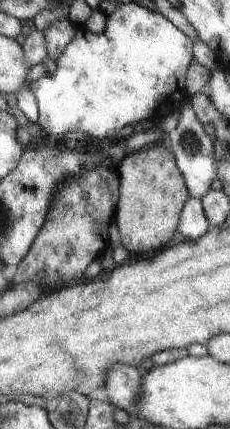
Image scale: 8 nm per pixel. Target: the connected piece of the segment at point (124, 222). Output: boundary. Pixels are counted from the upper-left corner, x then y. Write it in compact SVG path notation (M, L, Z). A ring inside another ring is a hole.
M150 144L142 151L127 153L117 163L117 201L114 209L120 245L128 253L160 249L176 231L180 211L189 195L174 163L174 155L166 147Z

